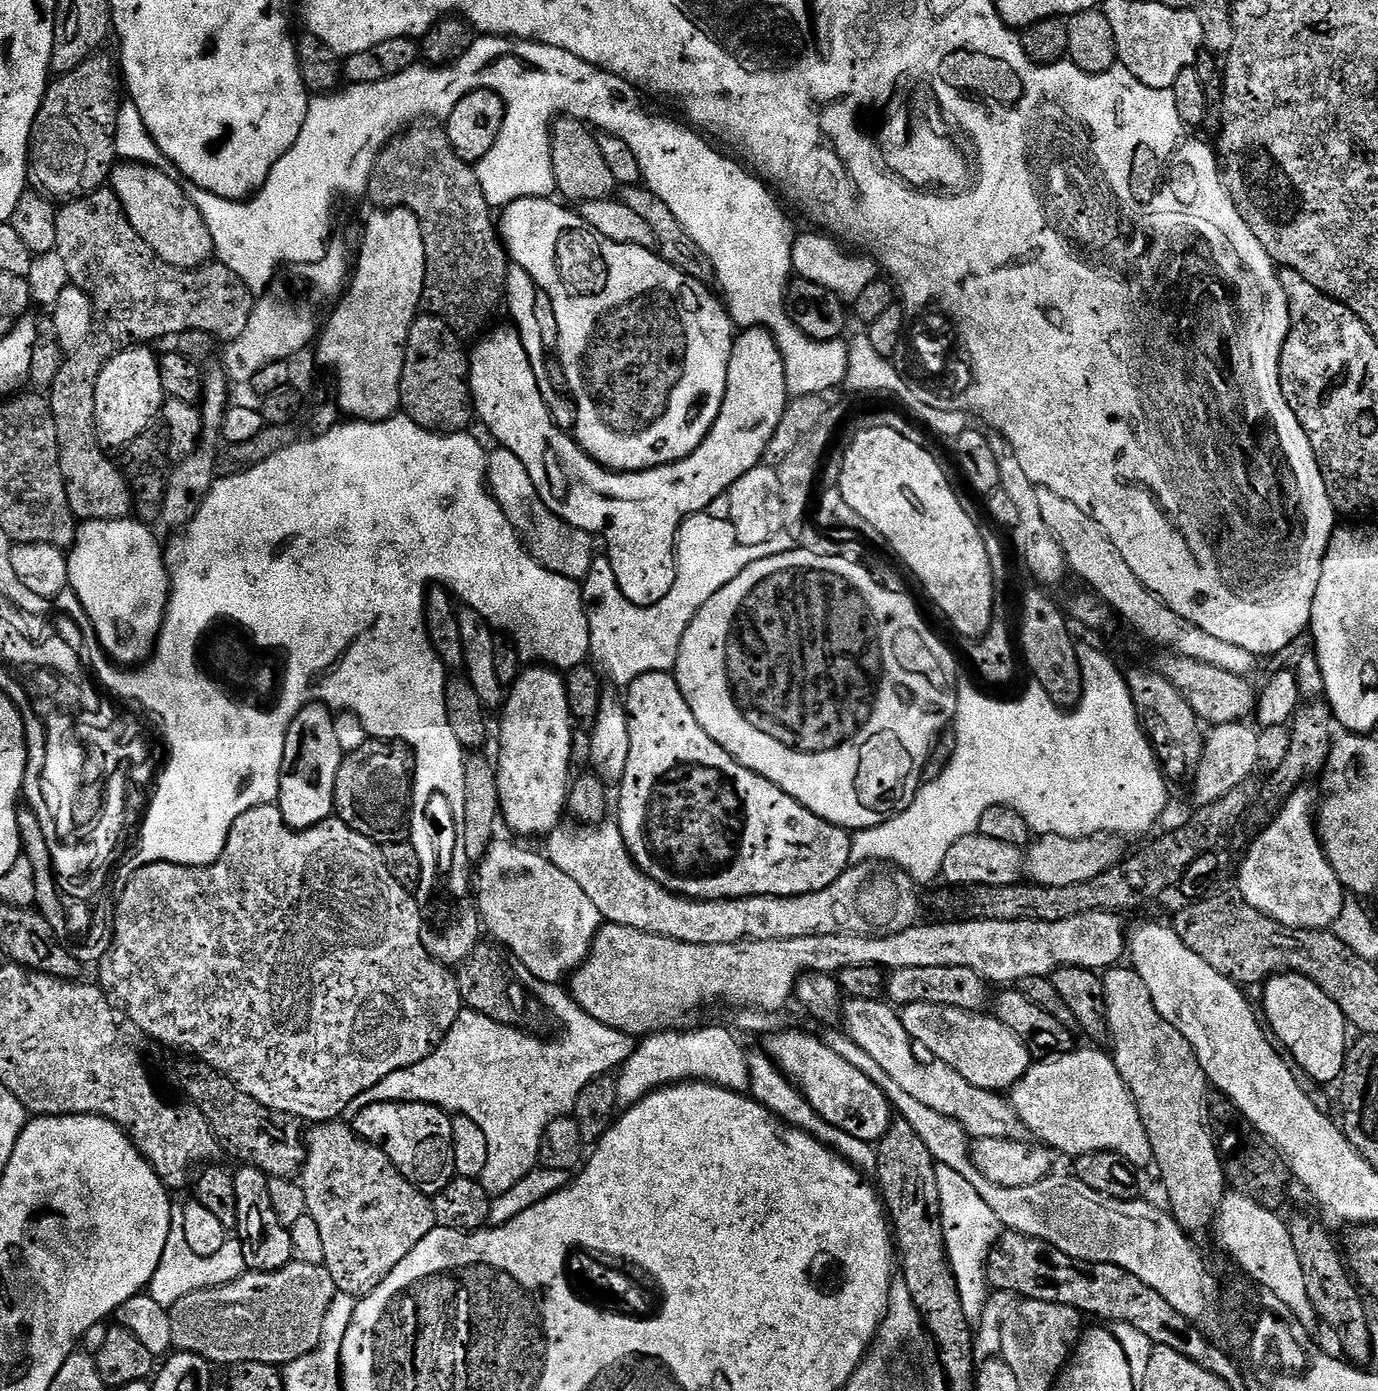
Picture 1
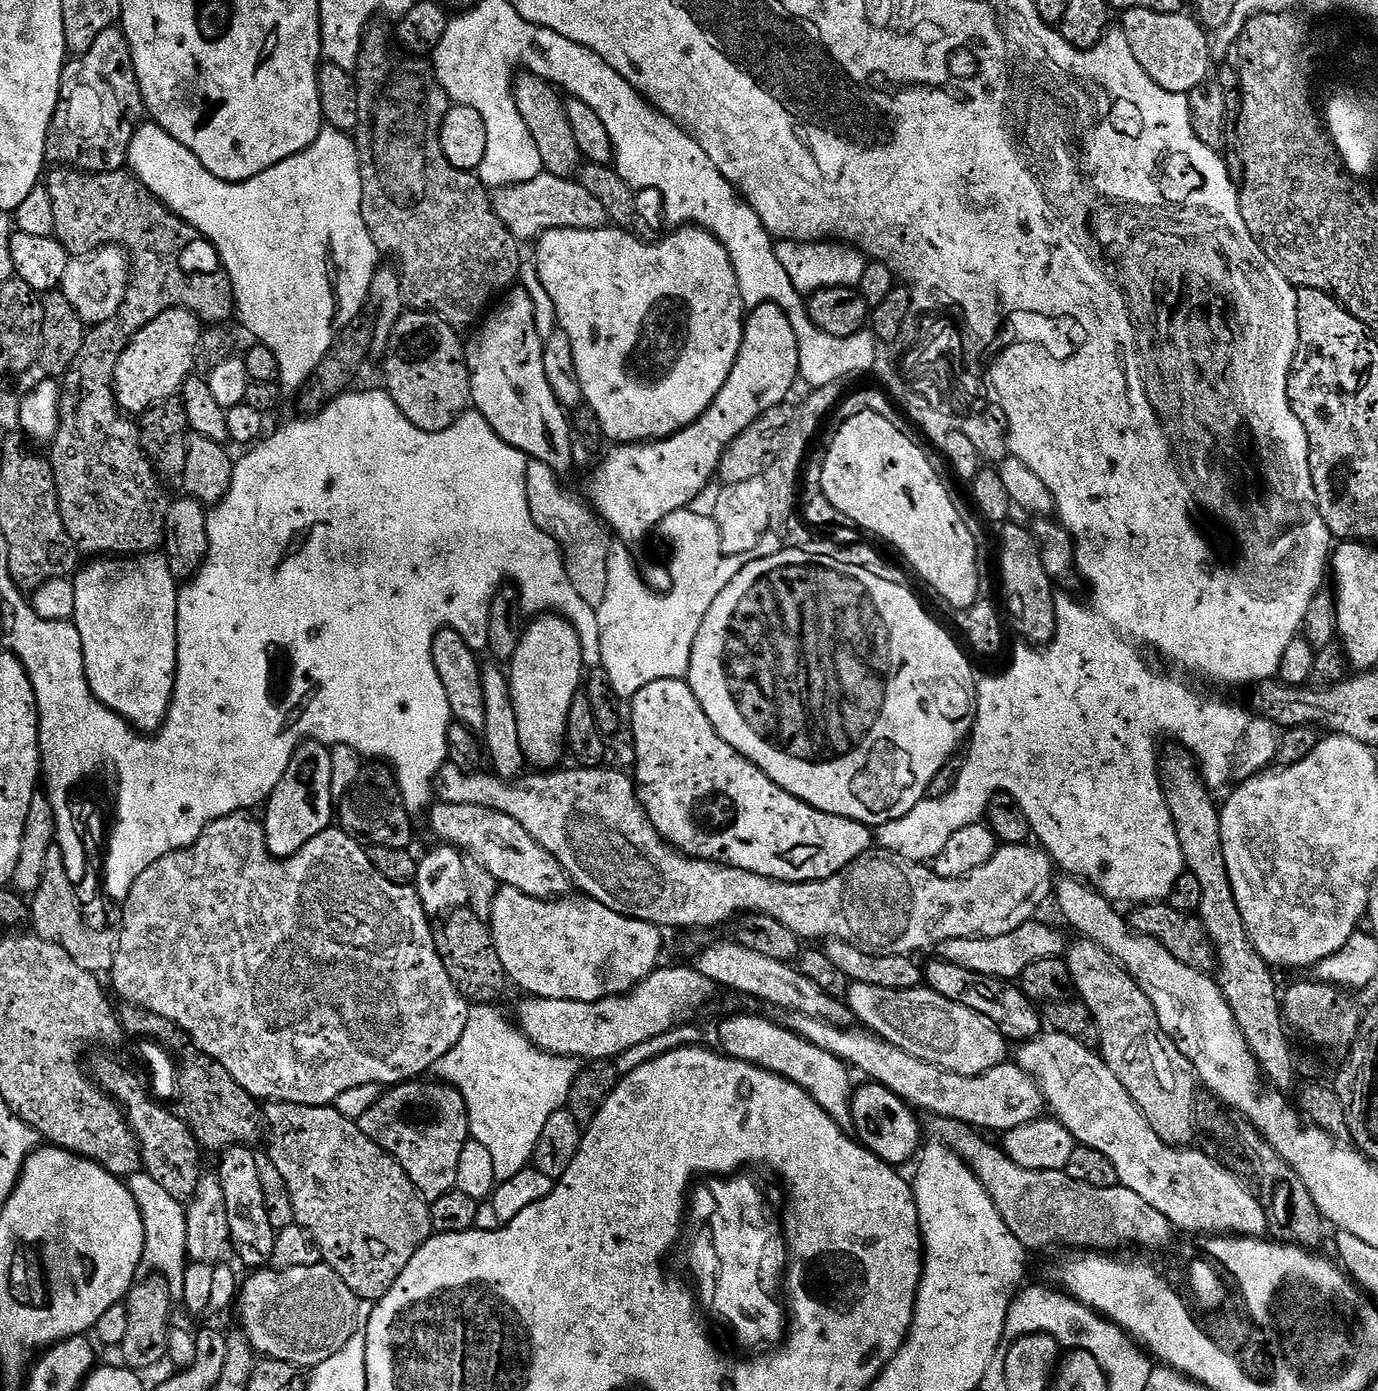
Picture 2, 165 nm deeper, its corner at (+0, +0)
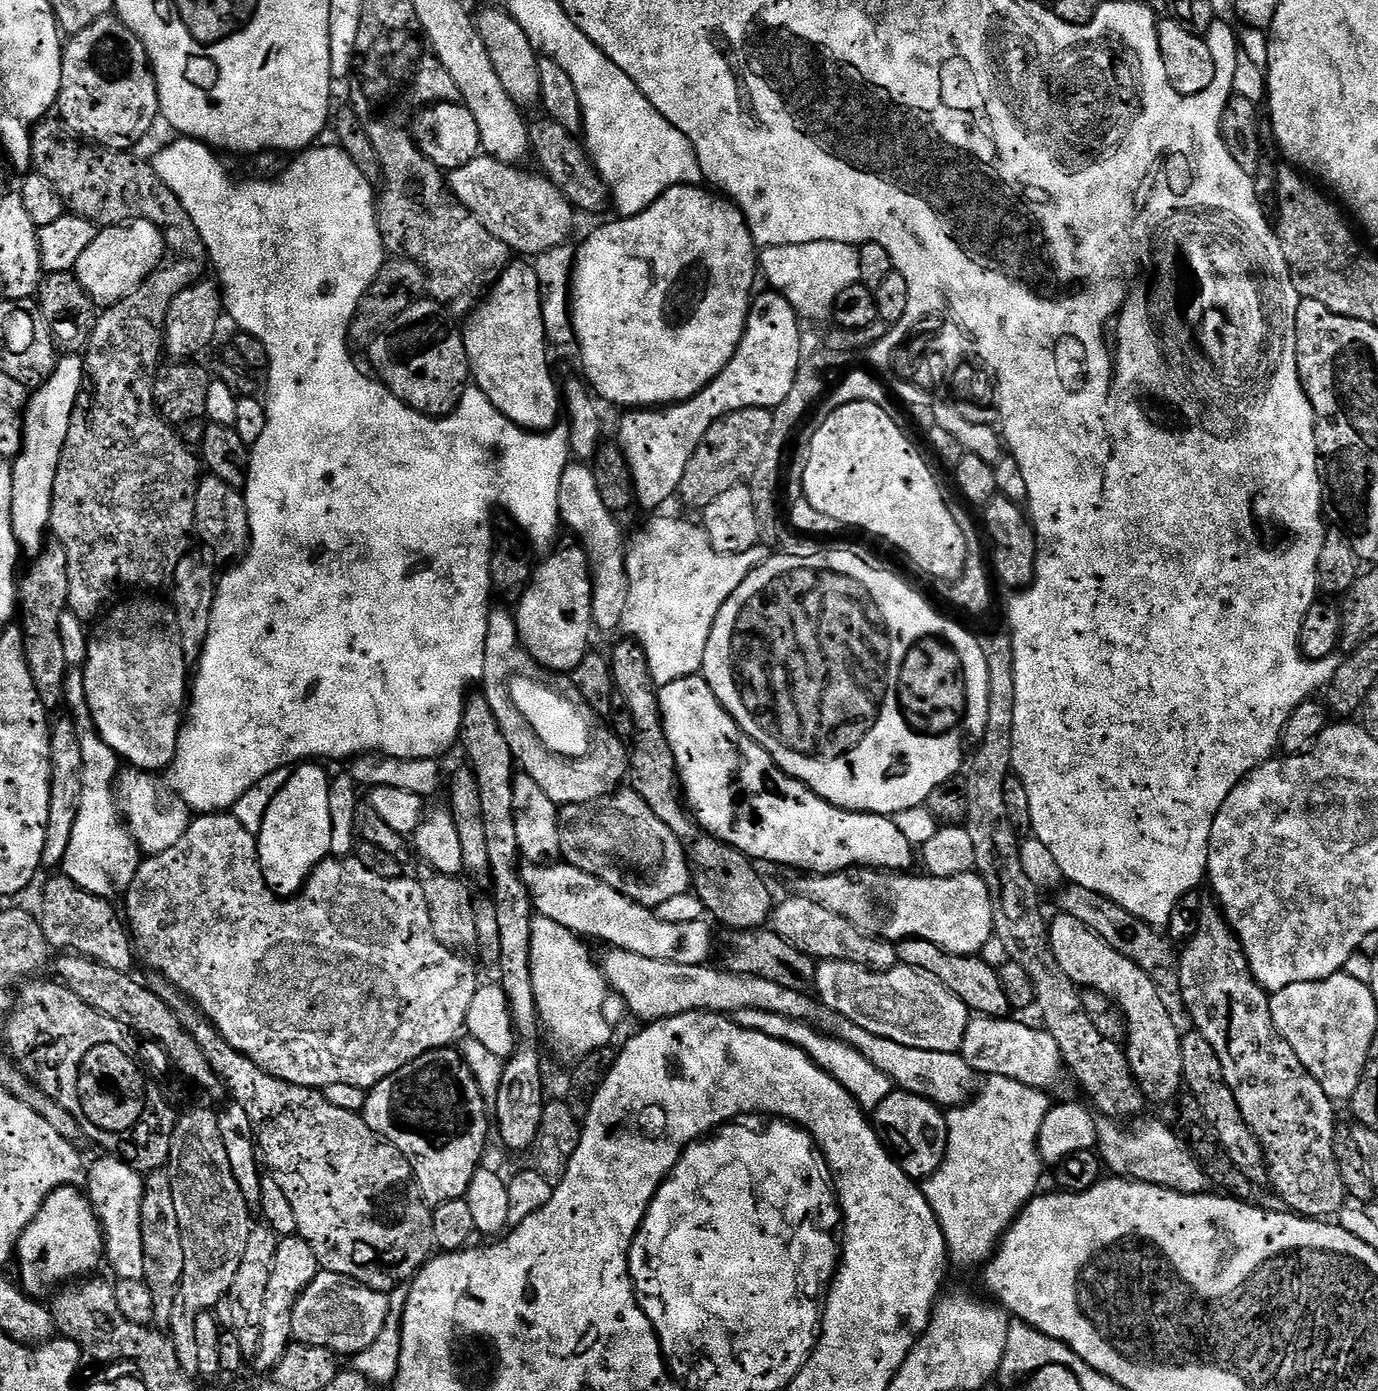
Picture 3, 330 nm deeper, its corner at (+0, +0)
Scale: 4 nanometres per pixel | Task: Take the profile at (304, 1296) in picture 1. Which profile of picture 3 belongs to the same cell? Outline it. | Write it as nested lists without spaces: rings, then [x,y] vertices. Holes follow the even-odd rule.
[[[320,1271],[310,1282],[292,1311],[292,1339],[298,1344],[322,1346],[337,1357],[355,1358],[382,1334],[388,1324],[389,1293],[375,1292],[342,1274]]]

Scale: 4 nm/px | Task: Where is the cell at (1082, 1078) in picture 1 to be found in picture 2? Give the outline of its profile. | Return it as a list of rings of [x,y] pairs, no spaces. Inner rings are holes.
[[[799,1014],[793,1015],[791,1020],[793,1032],[814,1042],[814,1046],[822,1046],[822,1050],[834,1054],[857,1073],[860,1071],[869,1081],[886,1086],[895,1096],[902,1097],[913,1107],[934,1112],[932,1114],[935,1117],[961,1120],[971,1128],[1003,1134],[1045,1115],[1046,1101],[1040,1085],[1015,1062],[999,1064],[977,1076],[963,1076],[930,1062],[922,1062],[898,1050],[898,1046],[886,1042],[882,1037],[856,1026],[831,1024]]]

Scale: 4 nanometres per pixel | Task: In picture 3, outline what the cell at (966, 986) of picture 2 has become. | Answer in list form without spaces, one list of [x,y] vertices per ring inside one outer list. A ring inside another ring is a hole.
[[[901,940],[896,944],[896,953],[900,964],[906,968],[913,968],[934,977],[946,990],[953,992],[968,1007],[969,1013],[976,1016],[991,1016],[1004,1018],[1013,1011],[1010,1002],[1006,1002],[1006,993],[1002,991],[999,971],[991,968],[986,961],[980,960],[979,955],[954,956],[945,954],[934,942],[925,940]]]

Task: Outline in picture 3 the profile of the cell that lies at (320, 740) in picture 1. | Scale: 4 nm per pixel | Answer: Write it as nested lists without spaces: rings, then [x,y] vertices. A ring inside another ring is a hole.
[[[304,762],[293,767],[289,781],[275,795],[258,835],[256,859],[266,878],[266,886],[281,898],[291,898],[303,890],[312,871],[329,859],[331,818],[329,809],[330,773],[320,762]]]

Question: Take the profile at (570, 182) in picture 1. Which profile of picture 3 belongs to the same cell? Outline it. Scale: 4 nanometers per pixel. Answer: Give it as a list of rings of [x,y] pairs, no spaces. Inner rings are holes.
[[[493,6],[484,8],[475,17],[476,29],[480,31],[482,46],[486,46],[486,54],[490,54],[490,62],[494,65],[494,71],[498,79],[502,81],[502,90],[510,94],[510,98],[521,110],[537,107],[540,104],[542,94],[542,82],[538,78],[538,66],[541,57],[536,48],[530,42],[526,30],[511,16],[505,8]]]

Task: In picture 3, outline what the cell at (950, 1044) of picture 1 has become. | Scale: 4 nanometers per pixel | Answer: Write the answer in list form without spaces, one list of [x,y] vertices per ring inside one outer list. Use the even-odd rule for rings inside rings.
[[[825,960],[816,965],[814,992],[820,1003],[830,1011],[854,1022],[854,1026],[862,1026],[862,1030],[870,1030],[870,1034],[878,1034],[878,1038],[890,1038],[890,1042],[898,1042],[898,1046],[914,1046],[914,1050],[959,1052],[966,1038],[970,1019],[968,1007],[953,992],[946,990],[942,982],[913,968],[897,966],[885,972],[871,972],[848,962]]]

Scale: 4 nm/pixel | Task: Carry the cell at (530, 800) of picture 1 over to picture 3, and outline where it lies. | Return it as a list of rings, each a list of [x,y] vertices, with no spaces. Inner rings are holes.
[[[573,546],[573,548],[560,548],[547,553],[543,557],[544,561],[541,564],[535,565],[532,573],[532,580],[528,583],[527,590],[524,591],[524,595],[520,597],[518,603],[514,608],[514,615],[516,617],[516,629],[520,635],[520,647],[525,653],[528,652],[541,664],[544,668],[549,668],[552,672],[564,672],[564,674],[570,674],[576,669],[582,662],[582,658],[588,655],[590,651],[590,645],[588,645],[588,639],[594,636],[594,625],[592,622],[592,570],[588,567],[588,556],[584,552],[584,549],[579,546]]]

